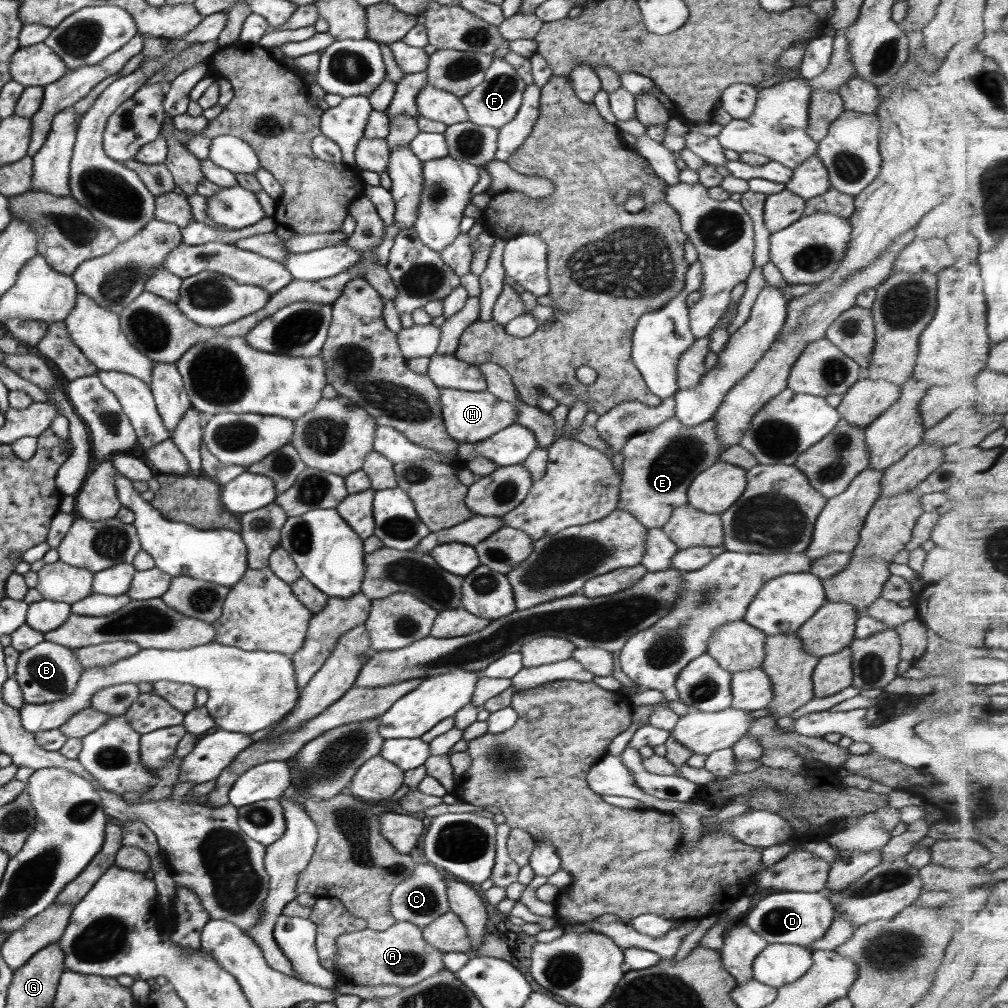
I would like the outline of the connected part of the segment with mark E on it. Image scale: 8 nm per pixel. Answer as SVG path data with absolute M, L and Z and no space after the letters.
M672 416L650 432L631 436L621 450L624 461L617 508L633 514L646 529L666 526L672 511L688 504L687 490L694 477L719 460L722 450L716 425L710 419L685 427Z

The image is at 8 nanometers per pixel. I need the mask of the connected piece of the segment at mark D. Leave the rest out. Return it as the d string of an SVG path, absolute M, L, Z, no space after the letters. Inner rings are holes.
M781 890L772 893L748 911L746 924L770 944L797 944L808 947L820 940L835 920L835 905L822 892L790 892Z

